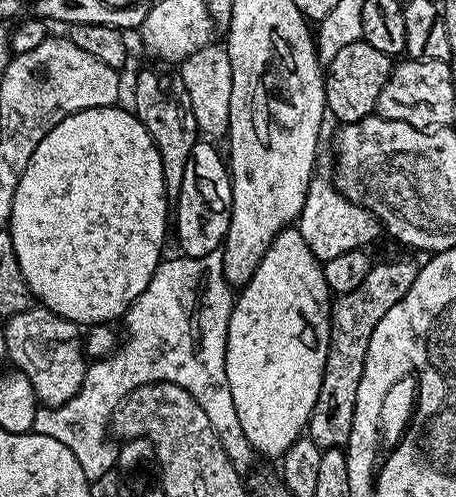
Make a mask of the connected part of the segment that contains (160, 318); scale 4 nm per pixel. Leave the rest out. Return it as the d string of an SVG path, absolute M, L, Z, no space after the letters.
M204 255L203 257L195 257L194 259L188 257L176 257L177 259L173 259L168 263L168 261L162 261L157 265L157 271L151 277L151 281L147 285L147 289L143 289L143 293L139 293L139 297L132 305L129 306L128 311L125 312L123 316L123 324L125 323L125 331L129 336L122 338L120 340L119 346L108 358L98 358L96 361L90 362L88 366L85 368L85 376L83 377L83 385L79 389L79 393L75 393L75 397L71 397L71 401L67 401L63 405L59 405L58 407L48 408L44 405L38 406L37 412L35 413L34 425L32 430L39 435L46 435L47 437L55 437L55 441L60 441L61 444L67 445L67 449L71 449L71 453L75 453L75 458L79 460L79 465L83 468L83 473L86 475L90 481L94 479L98 479L99 477L103 477L103 473L107 473L108 471L114 470L117 467L117 453L119 450L118 444L115 442L109 443L109 427L111 431L111 424L114 422L115 414L113 415L113 410L116 409L117 406L124 404L126 400L129 398L129 394L137 387L142 387L143 385L147 385L148 383L174 383L175 385L179 385L183 389L187 389L187 393L191 393L191 397L195 397L195 401L199 401L199 409L203 409L203 413L207 413L207 421L211 421L211 429L215 429L217 431L217 436L219 437L219 441L223 445L223 449L227 453L227 457L231 460L234 465L238 469L246 469L245 467L249 467L253 463L253 459L255 460L255 452L251 444L247 441L247 437L243 437L243 425L239 425L239 413L235 413L235 401L231 397L231 385L227 385L227 369L225 368L225 362L227 361L227 329L229 328L229 322L231 321L231 313L233 312L233 304L235 302L234 292L231 290L231 285L225 279L225 274L223 273L223 265L219 261L215 261L213 255Z

